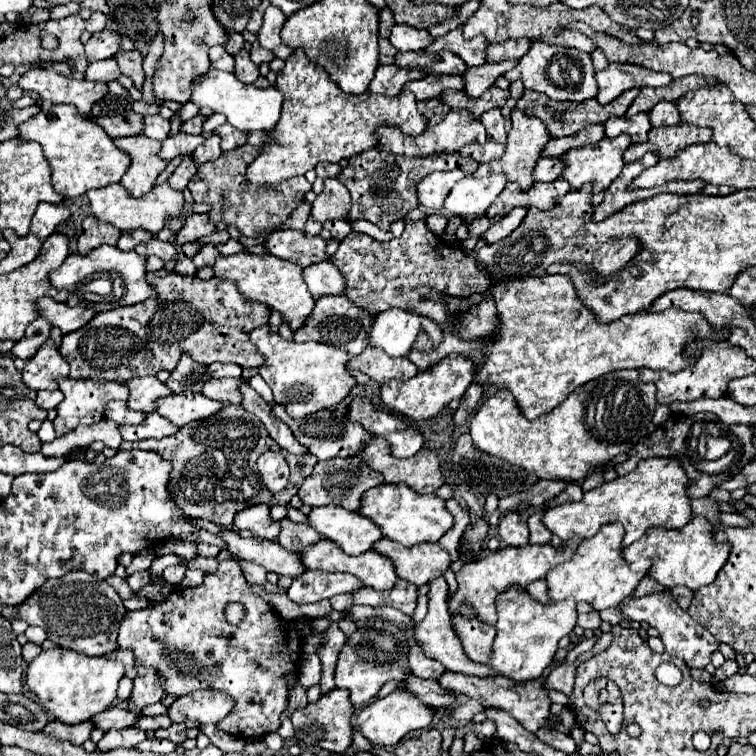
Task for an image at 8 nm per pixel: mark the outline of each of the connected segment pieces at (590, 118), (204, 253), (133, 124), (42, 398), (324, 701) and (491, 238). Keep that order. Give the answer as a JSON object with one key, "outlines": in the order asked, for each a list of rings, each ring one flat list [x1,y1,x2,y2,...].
{"outlines":[[[631,88,623,92,611,104,599,104,597,100,587,100,583,104,575,102,555,102,535,92,535,116,543,120,551,138,571,136,583,130,587,124,603,124,611,116,623,116,631,102,637,98,639,90]],[[209,244,209,246,203,246,197,256,193,256,193,262,197,268,203,268,203,266,213,266,217,258,219,258,219,250]],[[129,112,129,114,119,114,119,116,101,116,101,118,93,118,99,126,105,128,105,132,111,138,119,138,119,136,133,136,139,134,143,130,143,116]],[[39,390,37,392,37,406,45,408,45,410,51,410,51,408,57,408,57,404,63,400,63,392,61,390]],[[335,688,333,692,321,696,315,704,307,704,305,710,297,710,291,716,295,726,295,740,305,746,315,744,315,748,343,754,349,750,353,742,353,714,355,714,355,706,349,702,349,692]],[[513,208,507,216,503,216,499,222,495,222,487,232,485,232,485,240,487,244,495,244,503,238,507,238,525,218,527,214,527,208]]]}

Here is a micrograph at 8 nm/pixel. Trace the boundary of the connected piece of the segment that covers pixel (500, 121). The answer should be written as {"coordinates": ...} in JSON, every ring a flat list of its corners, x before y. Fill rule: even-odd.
{"coordinates":[[491,108,489,112,485,112,481,116,481,122,487,128,487,136,495,142,505,144,507,142,507,128,509,128,509,120,501,114,499,108]]}

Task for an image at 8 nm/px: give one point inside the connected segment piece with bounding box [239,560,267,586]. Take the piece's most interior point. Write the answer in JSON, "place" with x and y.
{"place":[254,574]}

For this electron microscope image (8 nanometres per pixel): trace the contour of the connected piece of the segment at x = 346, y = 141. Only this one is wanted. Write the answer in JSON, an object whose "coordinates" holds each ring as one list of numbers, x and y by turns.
{"coordinates":[[303,48,295,50,287,60,285,68,277,74,277,88,285,94,281,120,271,132,271,140,275,140,271,146,263,146,263,152,255,158,255,162,249,164,245,178,251,184,277,184,287,178,305,174,307,170,315,168,319,162,341,162,343,158,357,156,359,152,365,152,373,146,377,146,377,128,379,126,397,126,405,134,421,134,427,128,427,118,417,110,417,100,409,90,401,90,397,96,373,96,369,92,365,94,345,94,325,72,325,68,313,64,307,60]]}

